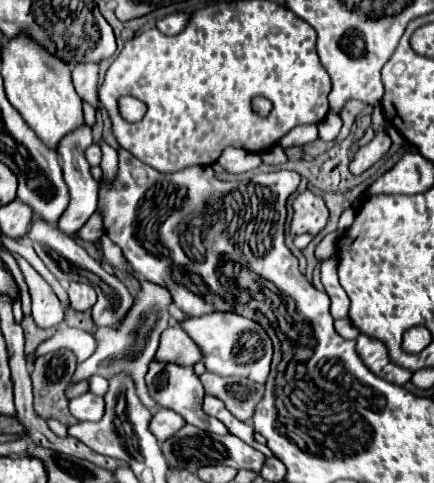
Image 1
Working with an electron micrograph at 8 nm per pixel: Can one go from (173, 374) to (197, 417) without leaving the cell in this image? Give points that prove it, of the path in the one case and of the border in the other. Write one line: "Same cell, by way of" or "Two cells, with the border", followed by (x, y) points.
Same cell, by way of (183, 396)

